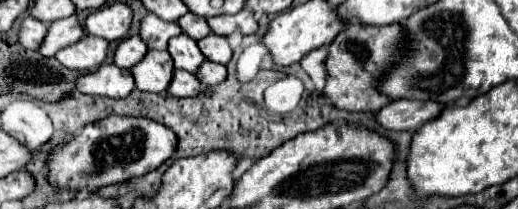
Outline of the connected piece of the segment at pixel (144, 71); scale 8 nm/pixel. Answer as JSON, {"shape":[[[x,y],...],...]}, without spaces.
{"shape":[[[149,50],[145,58],[131,68],[131,74],[139,90],[161,94],[171,86],[173,70],[173,58],[167,50]]]}

